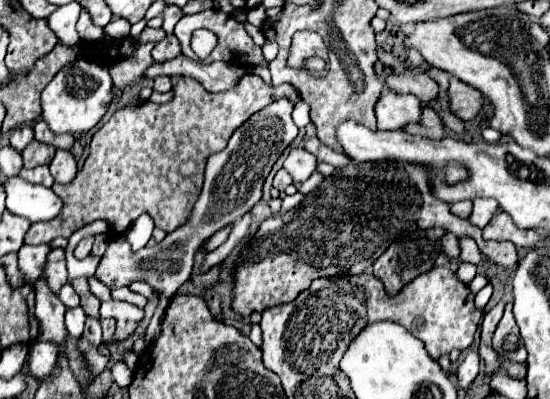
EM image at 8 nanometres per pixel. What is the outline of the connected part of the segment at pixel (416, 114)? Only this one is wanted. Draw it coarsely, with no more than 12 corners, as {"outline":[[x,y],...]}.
{"outline":[[384,92],[376,102],[378,130],[422,118],[416,96]]}

